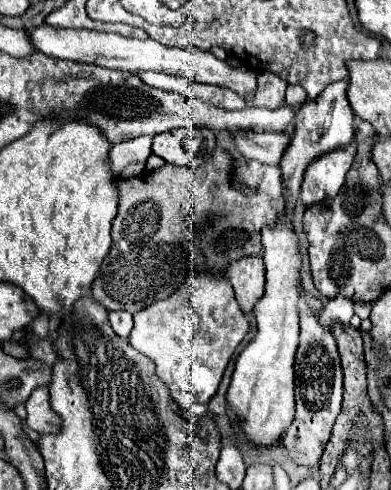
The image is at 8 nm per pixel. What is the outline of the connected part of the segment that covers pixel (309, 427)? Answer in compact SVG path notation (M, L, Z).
M303 307L299 311L299 347L297 347L297 383L295 383L295 403L297 413L293 419L293 425L283 437L283 445L289 451L289 457L297 465L305 467L317 467L321 453L327 445L327 439L331 435L331 427L341 411L341 395L343 395L343 377L341 377L341 361L337 353L337 343L329 329L325 329L317 315L313 315L311 309Z

